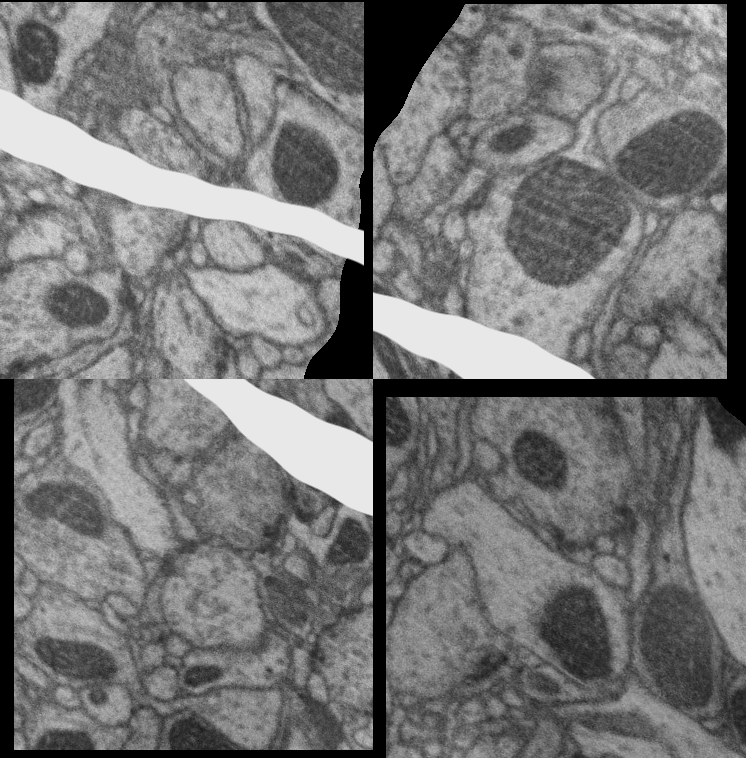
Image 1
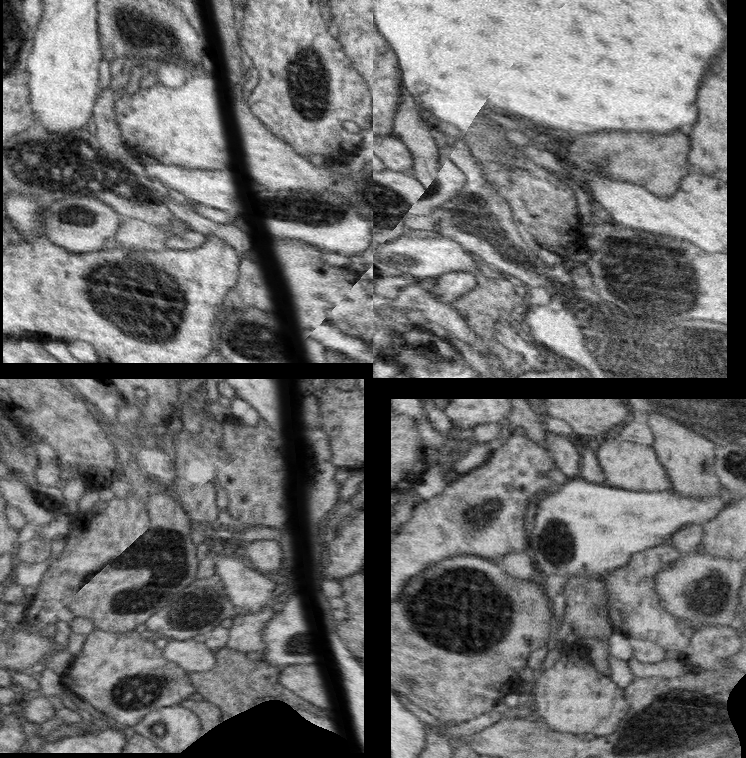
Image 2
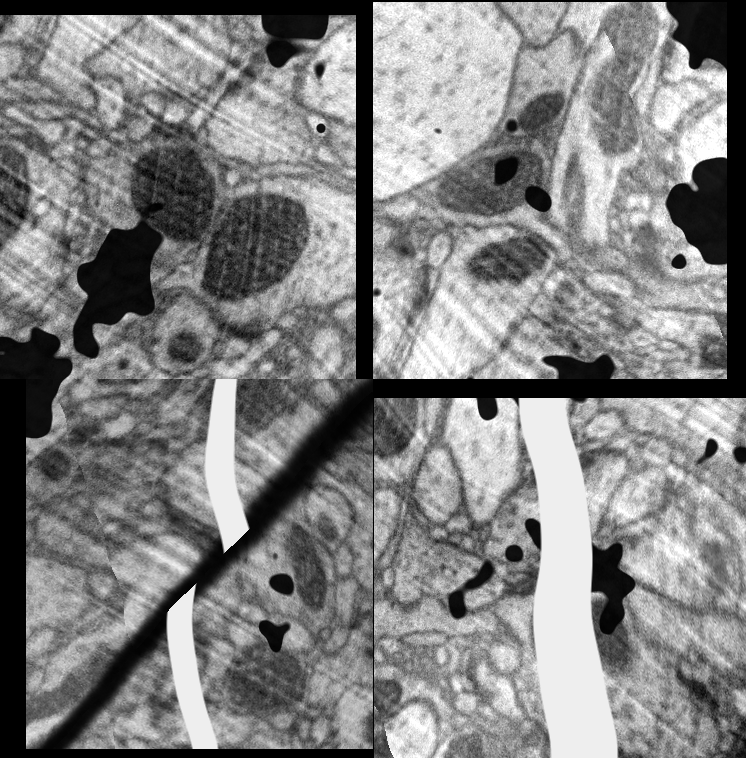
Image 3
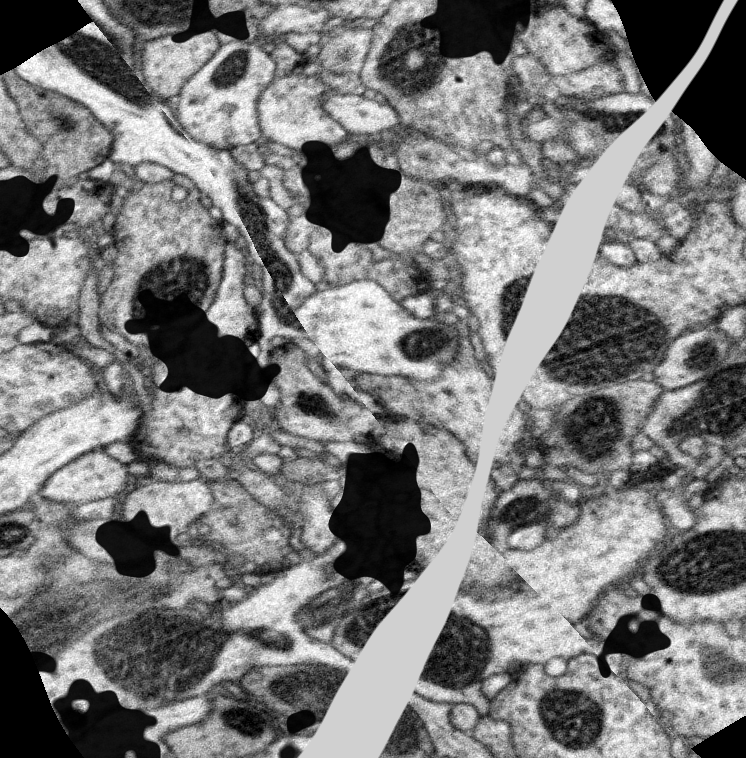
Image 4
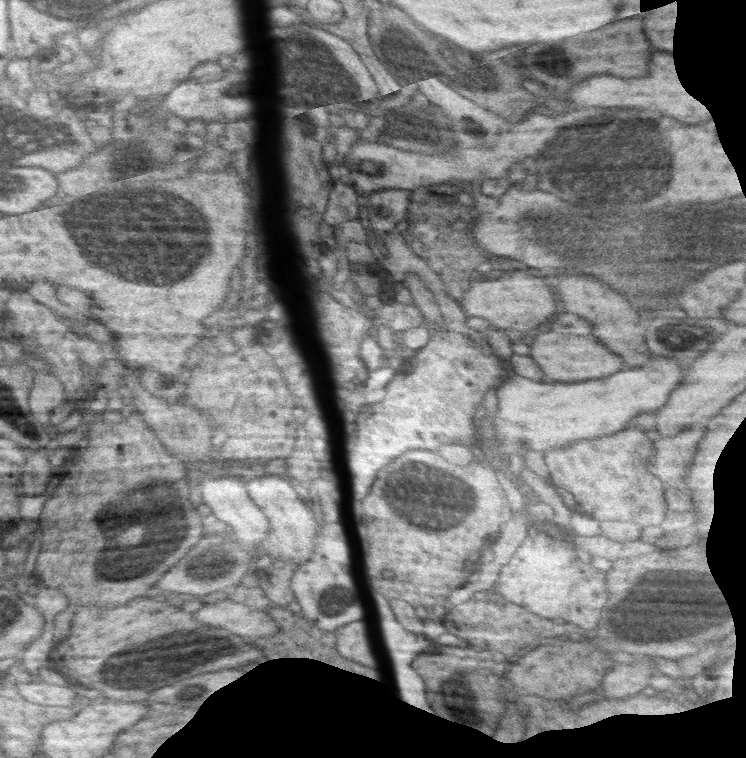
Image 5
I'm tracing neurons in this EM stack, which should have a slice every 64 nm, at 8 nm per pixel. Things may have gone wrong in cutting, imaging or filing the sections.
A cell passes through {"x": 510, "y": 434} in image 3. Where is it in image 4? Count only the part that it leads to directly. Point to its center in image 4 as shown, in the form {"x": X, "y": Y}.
{"x": 76, "y": 430}

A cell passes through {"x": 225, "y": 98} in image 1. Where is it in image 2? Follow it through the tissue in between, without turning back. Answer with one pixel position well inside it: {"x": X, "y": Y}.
{"x": 592, "y": 411}

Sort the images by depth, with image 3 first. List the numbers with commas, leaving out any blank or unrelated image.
3, 1, 4, 5, 2

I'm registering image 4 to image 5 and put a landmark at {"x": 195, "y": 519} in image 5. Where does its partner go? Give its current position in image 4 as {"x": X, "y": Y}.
{"x": 373, "y": 87}

